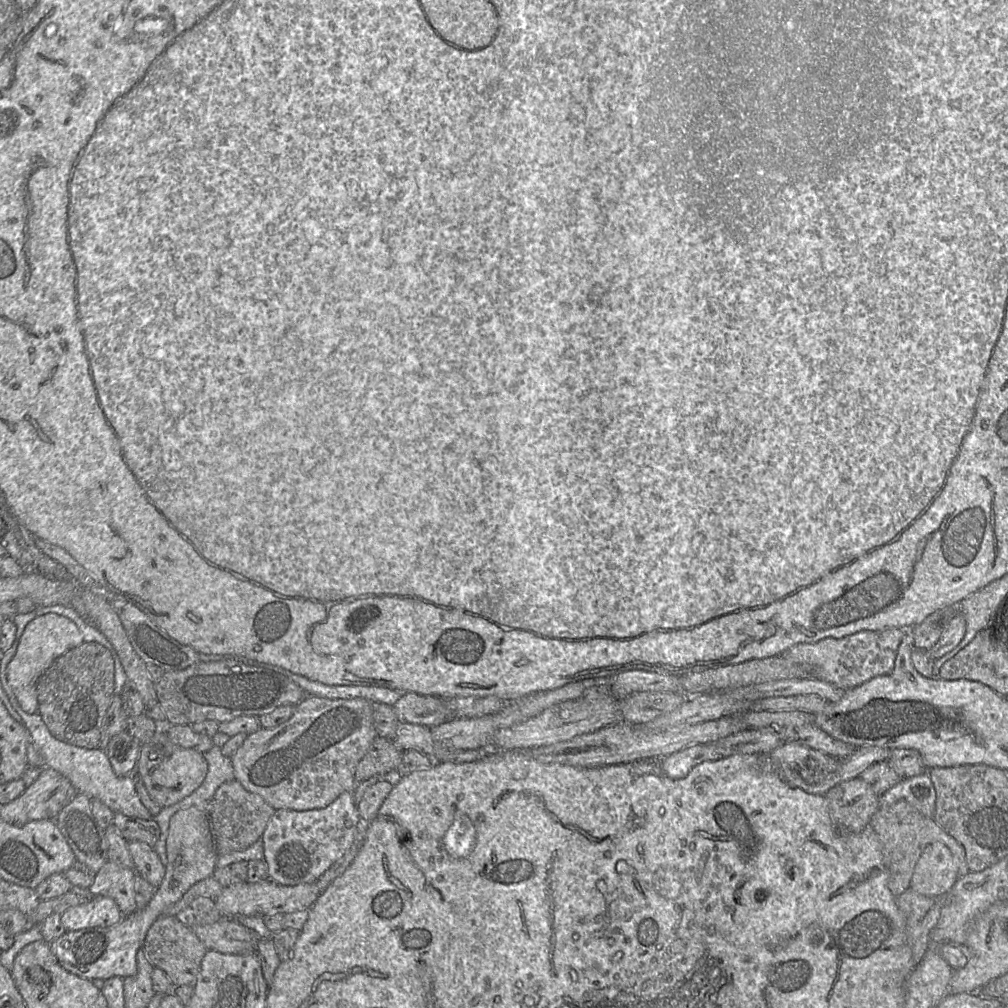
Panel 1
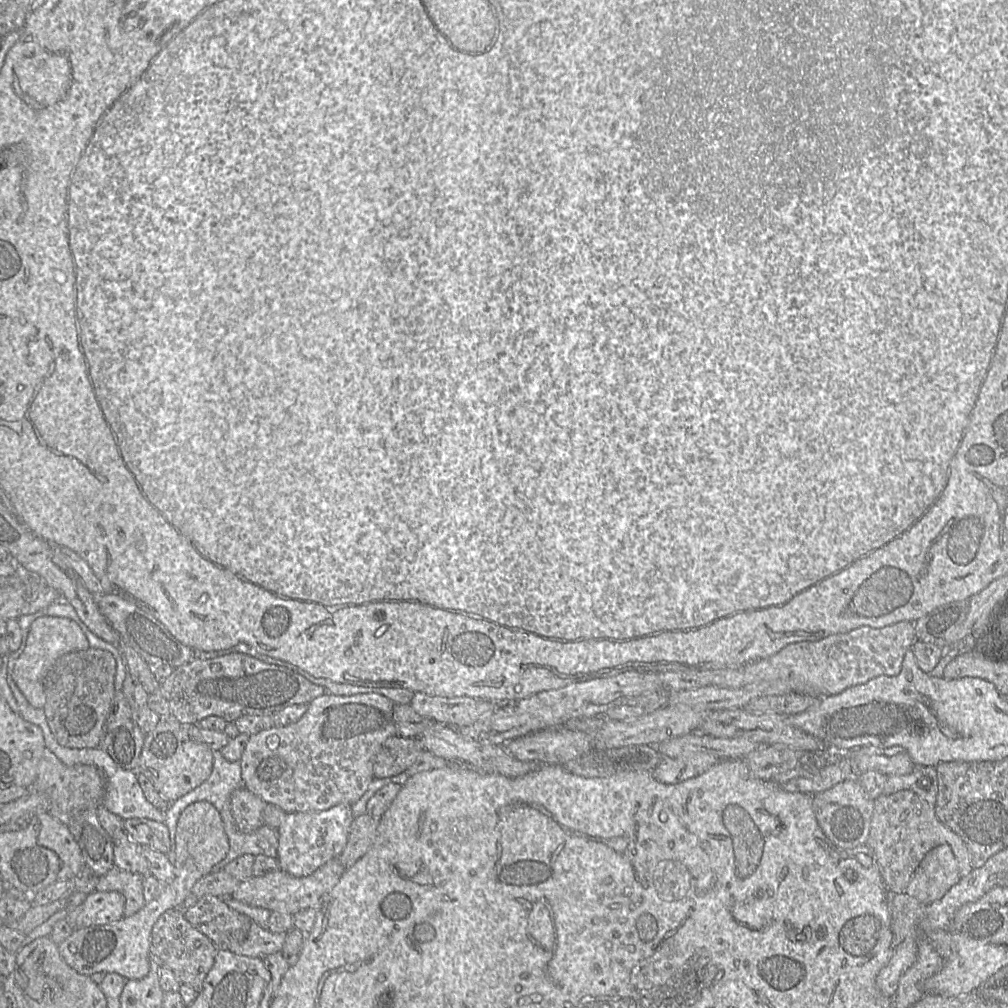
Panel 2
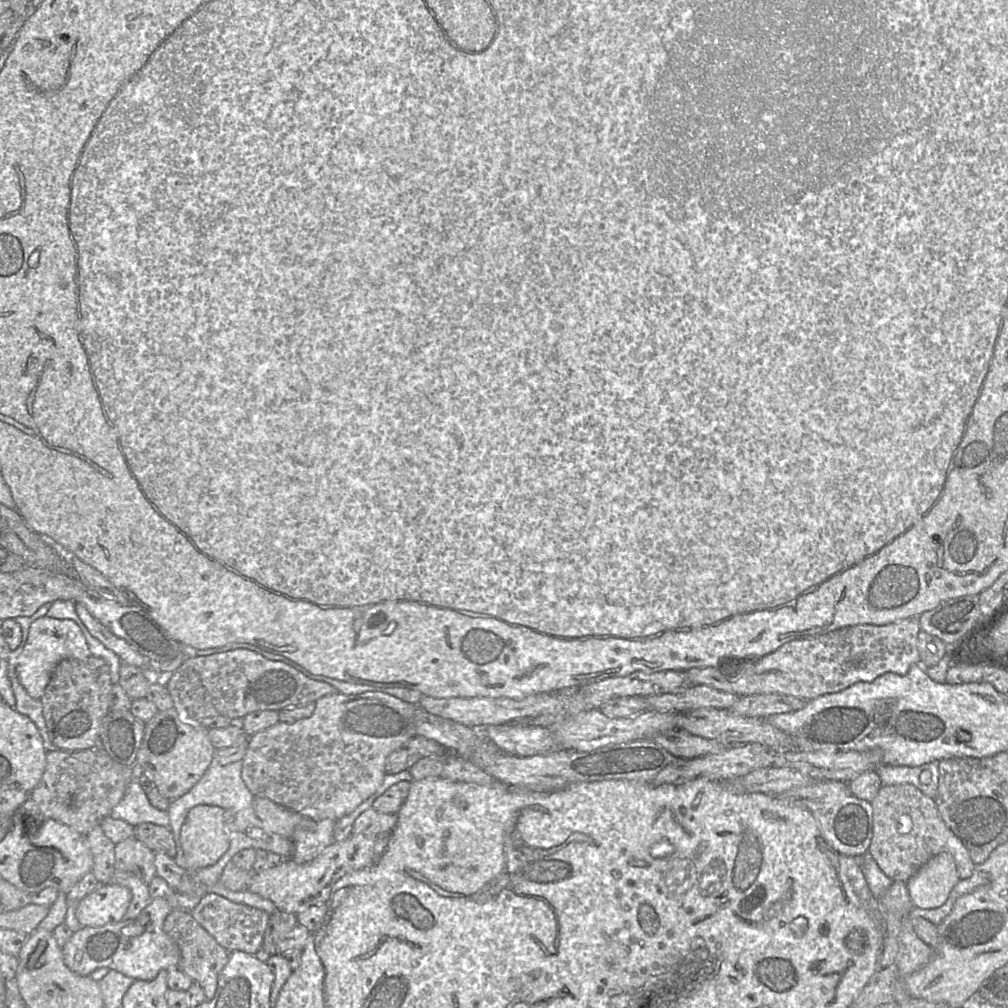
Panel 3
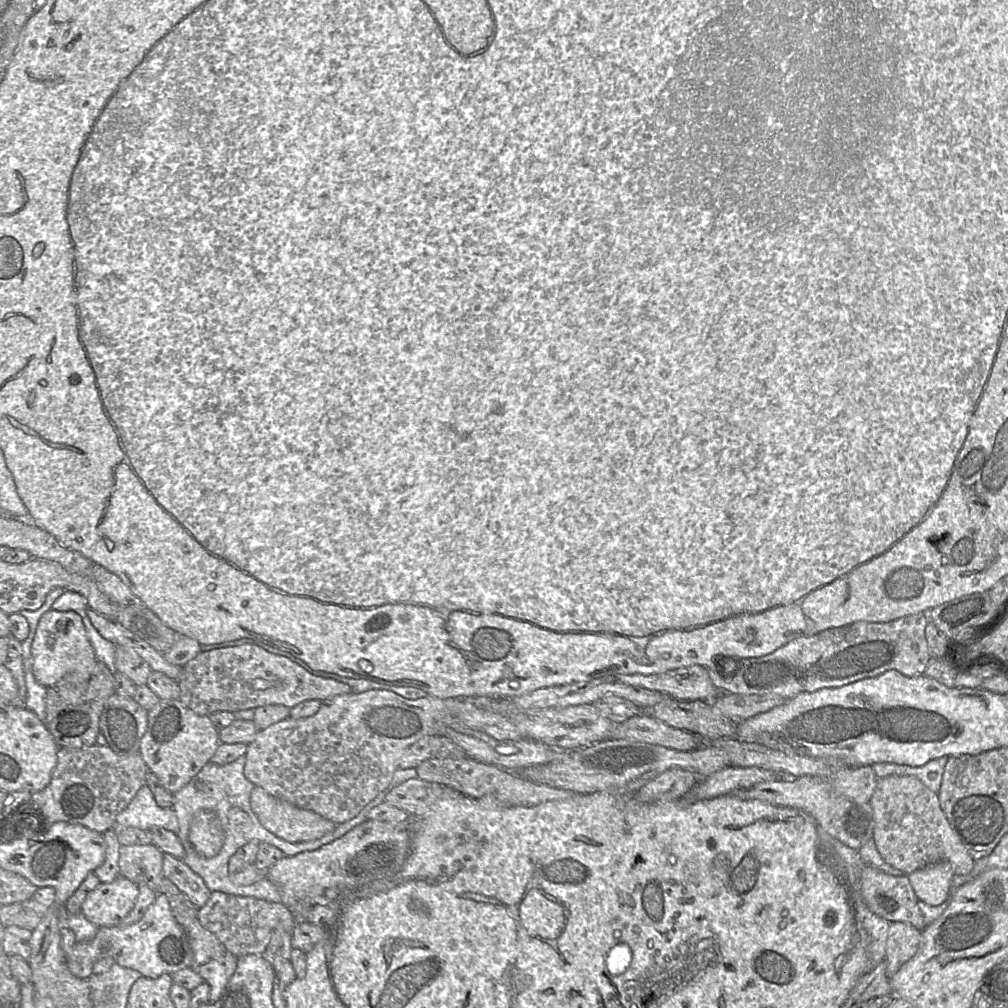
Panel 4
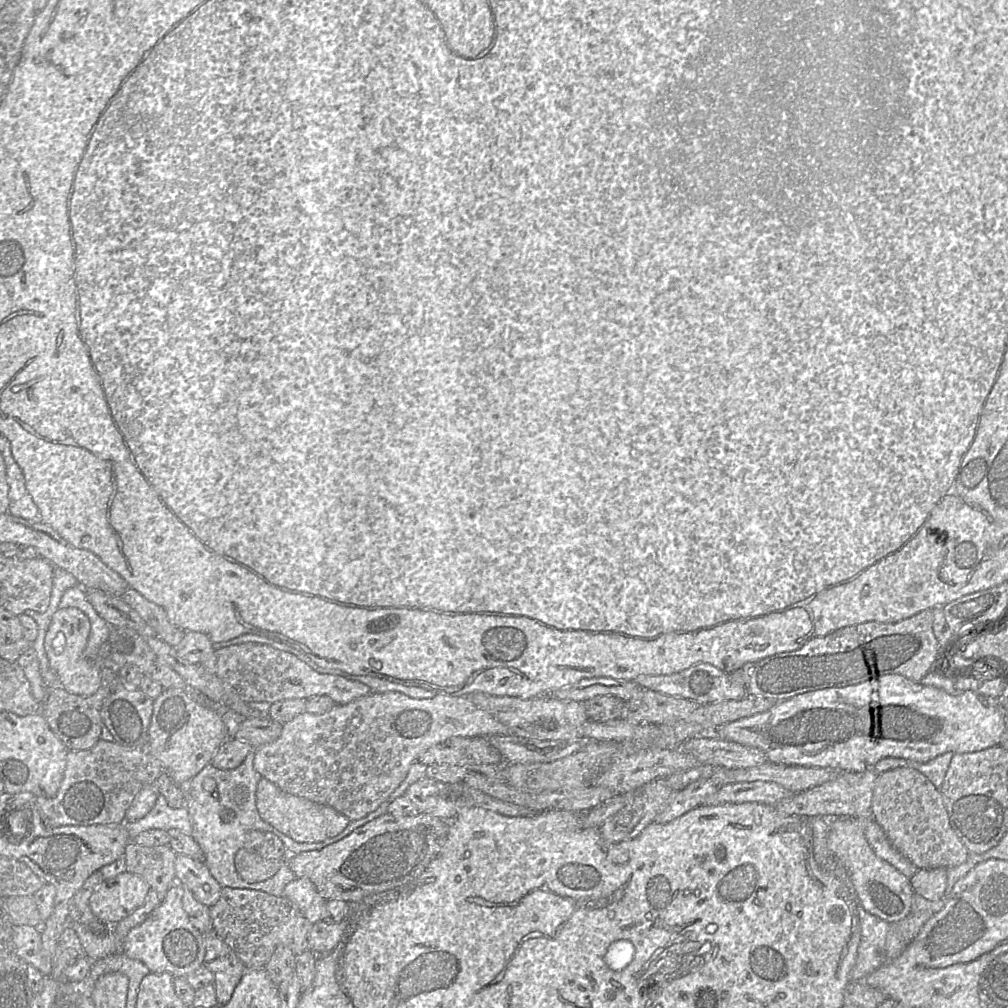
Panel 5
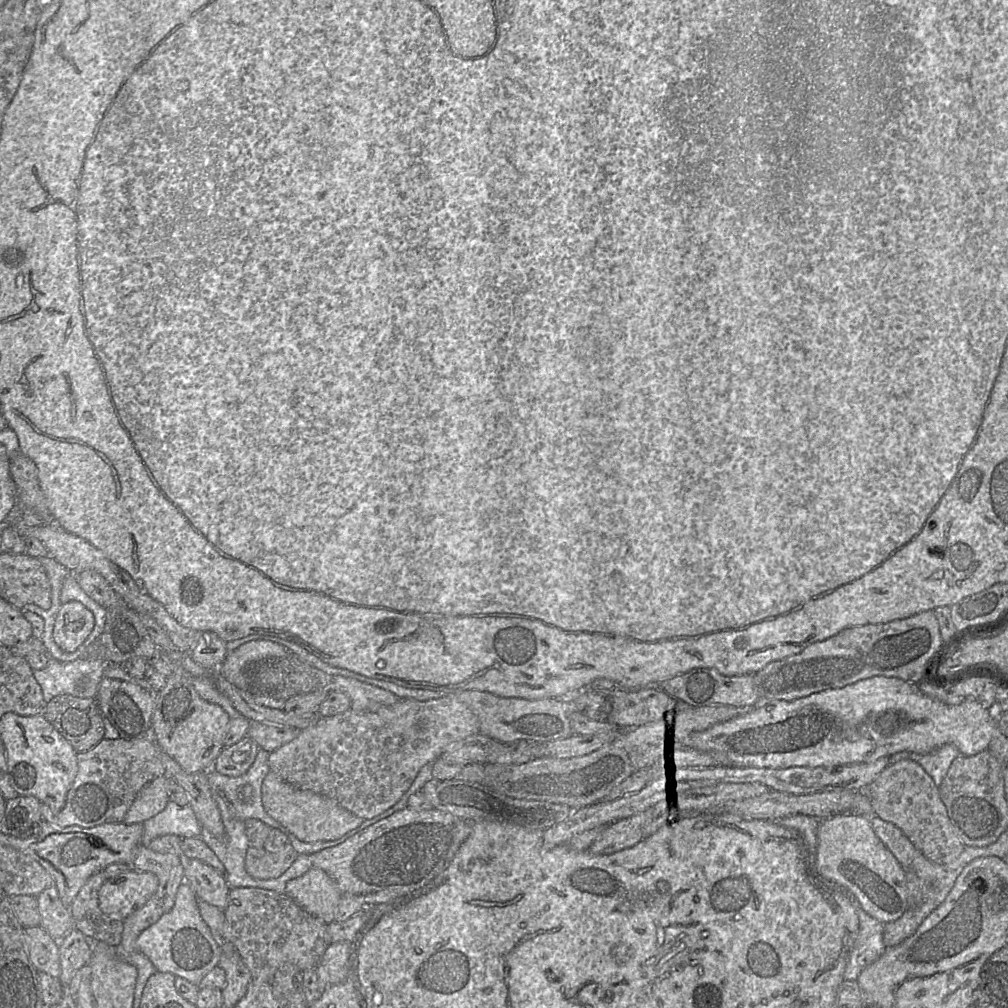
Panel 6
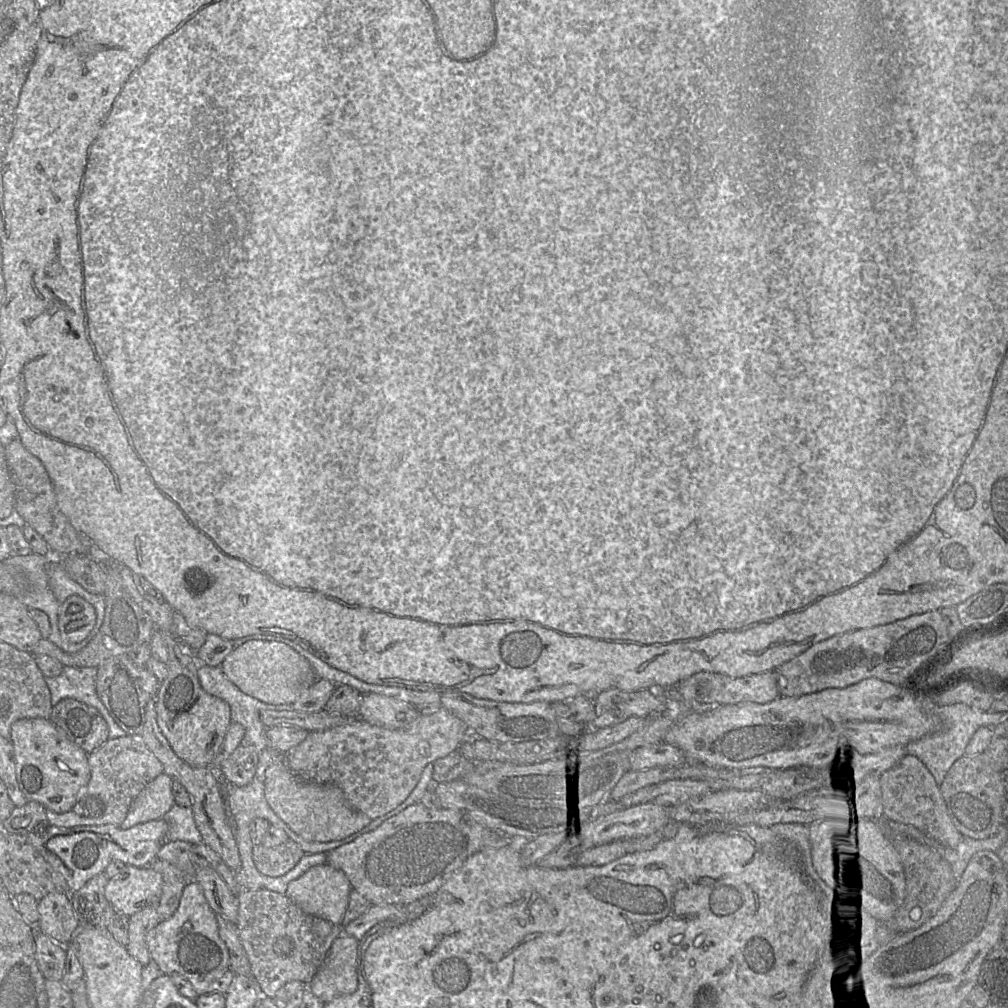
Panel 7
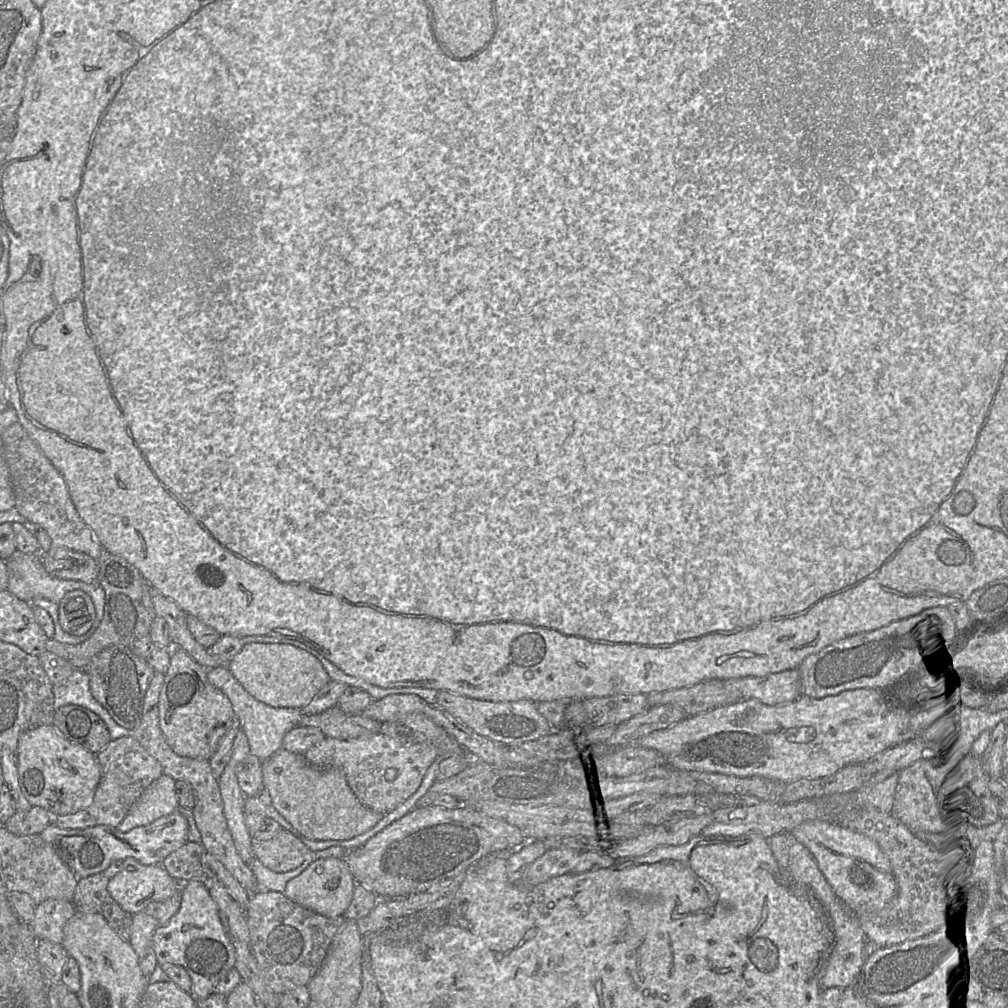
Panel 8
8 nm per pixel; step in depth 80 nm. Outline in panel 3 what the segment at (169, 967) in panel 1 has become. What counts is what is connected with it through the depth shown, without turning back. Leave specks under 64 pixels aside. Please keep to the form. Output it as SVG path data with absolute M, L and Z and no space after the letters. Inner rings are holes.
M172 910L164 921L163 930L179 947L178 968L203 988L206 1000L211 1000L217 990L218 976L228 963L230 952L224 949L188 910Z

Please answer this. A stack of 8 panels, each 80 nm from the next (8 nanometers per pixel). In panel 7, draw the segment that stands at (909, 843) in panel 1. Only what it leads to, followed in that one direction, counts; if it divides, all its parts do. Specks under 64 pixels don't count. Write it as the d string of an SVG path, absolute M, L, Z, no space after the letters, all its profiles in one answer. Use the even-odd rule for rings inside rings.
M905 755L894 767L878 779L885 819L894 823L911 825L933 840L955 849L962 841L962 835L955 828L940 788L931 772L917 757Z

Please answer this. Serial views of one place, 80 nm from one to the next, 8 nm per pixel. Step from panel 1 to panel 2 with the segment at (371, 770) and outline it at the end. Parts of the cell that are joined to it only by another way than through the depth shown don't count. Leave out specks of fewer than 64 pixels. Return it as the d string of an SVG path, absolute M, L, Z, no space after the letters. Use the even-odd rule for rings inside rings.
M389 737L375 756L374 778L392 777L405 772L423 750L416 738Z

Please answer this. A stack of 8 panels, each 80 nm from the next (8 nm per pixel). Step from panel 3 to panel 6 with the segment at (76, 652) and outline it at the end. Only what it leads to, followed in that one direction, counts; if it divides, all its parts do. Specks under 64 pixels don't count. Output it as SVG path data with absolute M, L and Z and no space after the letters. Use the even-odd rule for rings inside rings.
M73 600L62 604L53 630L54 642L66 652L76 651L88 638L95 625L93 613Z

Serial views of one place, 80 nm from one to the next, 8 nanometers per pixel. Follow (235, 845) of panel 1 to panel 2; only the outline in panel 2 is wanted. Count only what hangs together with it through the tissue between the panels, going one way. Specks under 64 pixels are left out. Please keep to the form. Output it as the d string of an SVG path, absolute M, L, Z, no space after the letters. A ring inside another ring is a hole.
M245 787L234 790L231 794L231 814L238 830L251 833L264 825L263 811L266 804Z

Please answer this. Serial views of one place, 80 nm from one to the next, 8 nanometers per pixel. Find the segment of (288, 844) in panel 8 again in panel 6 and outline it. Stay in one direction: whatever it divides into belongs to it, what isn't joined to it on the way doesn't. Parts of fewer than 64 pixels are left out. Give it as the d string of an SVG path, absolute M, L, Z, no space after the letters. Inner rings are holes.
M287 845L278 853L269 853L263 848L249 847L245 857L245 869L256 879L275 879L281 876L297 857L298 853L292 845Z

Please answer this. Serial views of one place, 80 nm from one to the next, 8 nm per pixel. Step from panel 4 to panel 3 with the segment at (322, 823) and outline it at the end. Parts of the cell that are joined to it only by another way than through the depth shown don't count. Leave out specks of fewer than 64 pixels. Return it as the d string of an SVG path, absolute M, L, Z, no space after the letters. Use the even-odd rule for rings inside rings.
M254 797L253 809L256 816L271 831L287 839L292 837L295 827L303 818L300 813L280 806L264 797Z

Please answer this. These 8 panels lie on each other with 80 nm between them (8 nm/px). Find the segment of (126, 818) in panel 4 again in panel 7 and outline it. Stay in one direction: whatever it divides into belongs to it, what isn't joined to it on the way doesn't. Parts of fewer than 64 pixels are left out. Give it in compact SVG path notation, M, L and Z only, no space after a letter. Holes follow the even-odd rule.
M174 803L164 815L163 820L168 825L165 841L181 840L192 845L203 842L191 807L182 807Z

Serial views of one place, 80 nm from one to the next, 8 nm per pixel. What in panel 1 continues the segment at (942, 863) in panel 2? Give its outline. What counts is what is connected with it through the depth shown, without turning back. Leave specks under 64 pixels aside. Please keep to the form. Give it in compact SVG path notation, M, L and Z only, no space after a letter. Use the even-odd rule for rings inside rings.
M933 842L922 852L910 888L925 896L939 896L948 892L959 878L950 849L944 843Z

